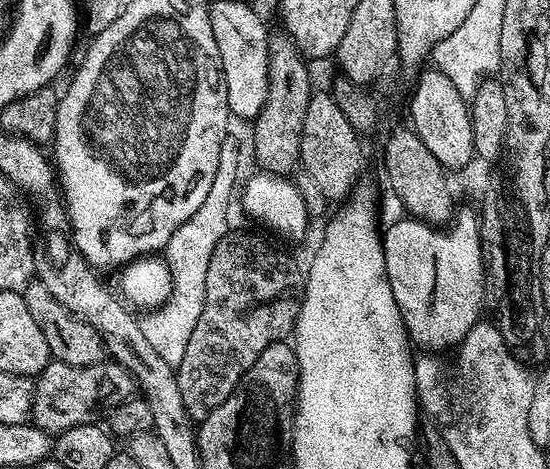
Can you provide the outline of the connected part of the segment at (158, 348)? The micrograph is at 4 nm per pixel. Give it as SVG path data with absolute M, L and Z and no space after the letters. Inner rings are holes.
M234 138L228 139L221 146L221 158L217 162L217 175L213 178L212 189L201 202L197 212L181 224L173 232L173 236L163 251L163 260L170 270L171 287L169 298L163 305L148 311L140 321L145 338L149 346L170 366L176 368L185 354L189 344L189 337L197 319L201 316L201 309L205 300L205 277L209 268L209 261L216 249L217 242L229 231L229 208L231 195L236 195L239 180L239 144Z

